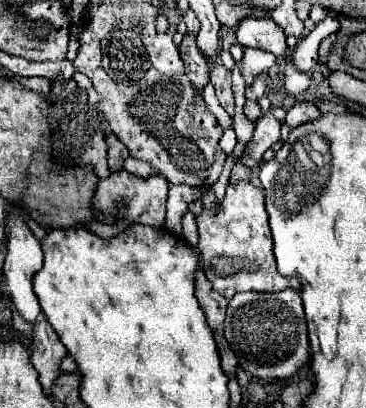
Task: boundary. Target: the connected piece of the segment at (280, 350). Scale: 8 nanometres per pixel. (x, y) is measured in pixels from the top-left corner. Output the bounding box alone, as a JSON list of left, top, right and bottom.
[225,290,309,382]

